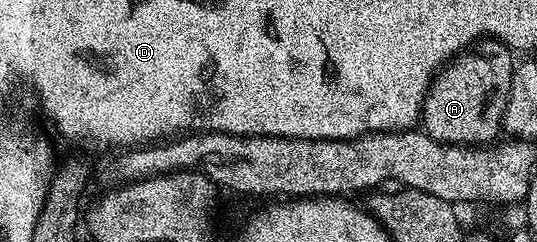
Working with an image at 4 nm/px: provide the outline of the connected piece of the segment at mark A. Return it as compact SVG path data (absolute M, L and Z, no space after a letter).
M498 40L480 41L474 48L455 55L431 80L431 87L423 101L422 129L433 141L453 146L482 147L484 144L494 143L503 130L503 113L507 107L515 63L513 52Z

